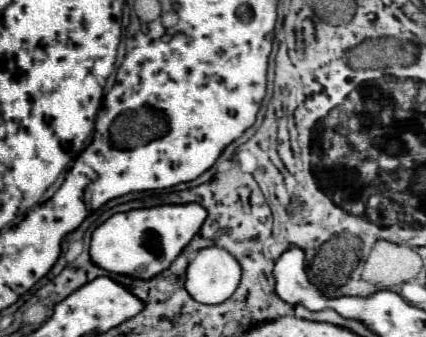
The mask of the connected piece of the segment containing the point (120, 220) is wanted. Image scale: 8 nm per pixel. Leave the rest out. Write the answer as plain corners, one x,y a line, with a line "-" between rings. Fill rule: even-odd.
199,203
191,205
161,205
149,209
135,209
129,213
117,213
93,231
91,237
91,263
133,279
153,279
177,259
177,255
189,245
193,235
201,229
207,211

